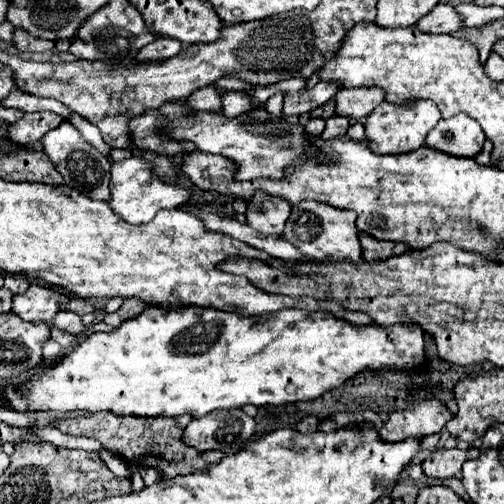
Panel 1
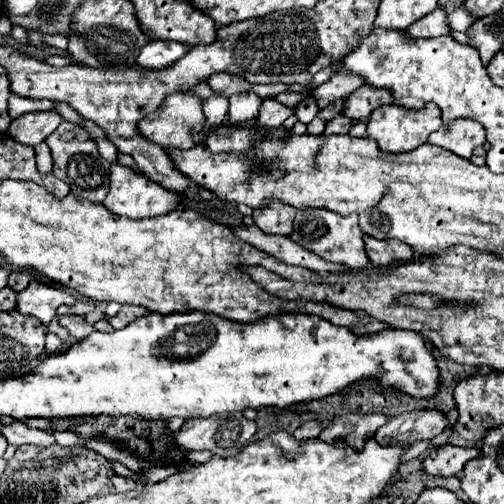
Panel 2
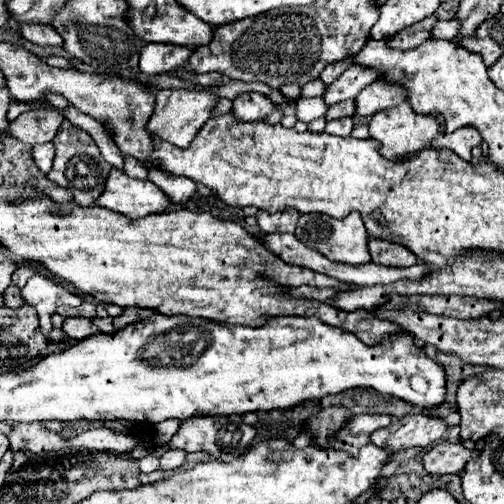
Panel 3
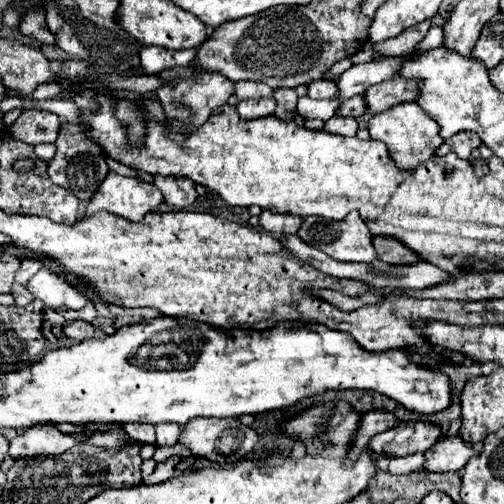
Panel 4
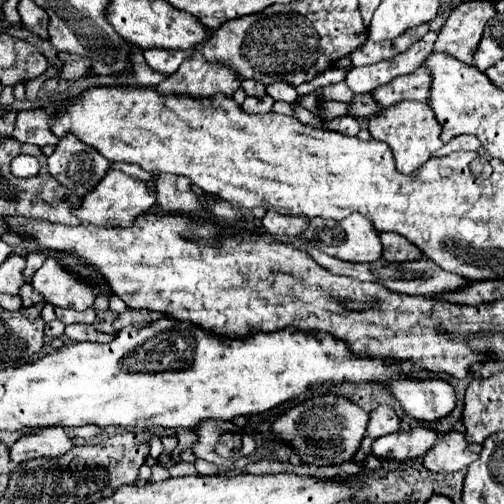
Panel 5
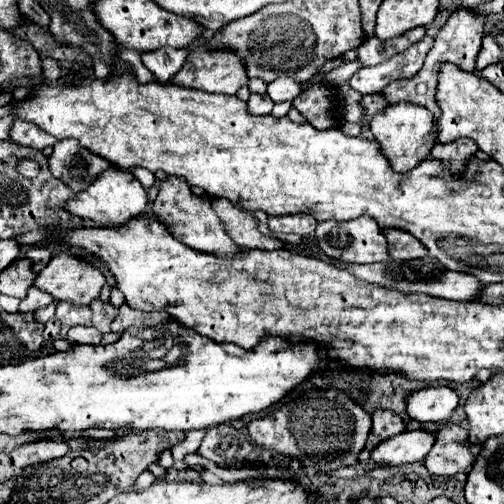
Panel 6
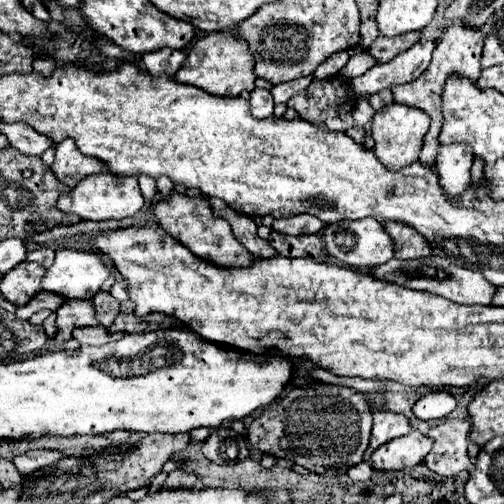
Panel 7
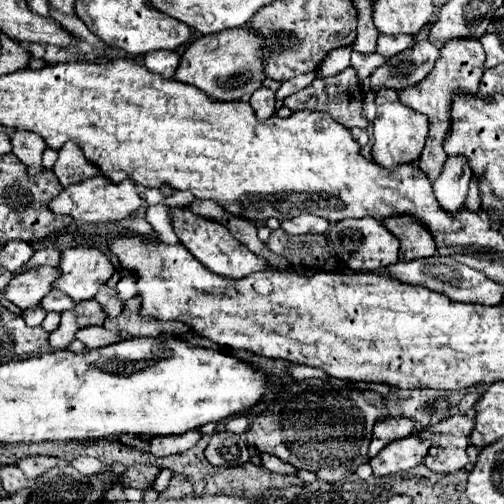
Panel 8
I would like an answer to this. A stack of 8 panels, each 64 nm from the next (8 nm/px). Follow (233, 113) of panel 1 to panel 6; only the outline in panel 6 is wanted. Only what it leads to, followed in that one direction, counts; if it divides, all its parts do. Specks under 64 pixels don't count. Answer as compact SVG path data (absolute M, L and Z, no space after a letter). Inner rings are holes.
M252 94L250 100L248 100L248 112L250 114L270 114L274 108L274 102L270 100L268 94Z

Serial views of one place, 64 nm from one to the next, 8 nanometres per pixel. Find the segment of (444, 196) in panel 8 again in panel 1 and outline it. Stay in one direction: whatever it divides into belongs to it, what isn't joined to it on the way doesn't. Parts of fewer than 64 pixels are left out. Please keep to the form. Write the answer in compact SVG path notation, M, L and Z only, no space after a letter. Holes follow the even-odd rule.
M452 116L448 120L440 120L426 136L426 146L448 152L452 156L474 158L484 144L486 136L476 120L470 116Z

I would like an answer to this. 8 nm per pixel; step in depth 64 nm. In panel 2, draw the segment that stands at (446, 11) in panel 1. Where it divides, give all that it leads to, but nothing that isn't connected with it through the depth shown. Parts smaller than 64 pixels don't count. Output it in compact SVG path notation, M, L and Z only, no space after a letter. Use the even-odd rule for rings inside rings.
M436 8L432 14L424 16L422 20L418 20L412 26L408 26L404 32L412 40L418 40L418 38L434 38L434 36L440 36L440 34L446 34L448 32L446 12L440 10L440 8Z

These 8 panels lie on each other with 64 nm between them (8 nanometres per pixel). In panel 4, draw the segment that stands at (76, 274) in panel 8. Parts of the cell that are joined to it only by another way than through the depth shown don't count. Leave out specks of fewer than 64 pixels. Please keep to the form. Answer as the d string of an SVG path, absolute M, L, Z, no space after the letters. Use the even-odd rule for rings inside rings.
M42 266L28 282L28 290L34 294L34 298L40 298L44 302L44 308L72 308L80 310L84 308L90 298L82 294L76 286L72 286L66 278L52 272L50 268Z

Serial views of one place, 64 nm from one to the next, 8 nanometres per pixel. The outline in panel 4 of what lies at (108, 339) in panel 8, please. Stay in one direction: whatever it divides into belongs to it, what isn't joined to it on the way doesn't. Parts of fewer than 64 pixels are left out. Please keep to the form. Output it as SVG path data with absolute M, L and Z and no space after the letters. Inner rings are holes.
M66 322L64 324L64 334L74 340L74 342L82 342L82 340L88 340L88 338L96 338L96 328L90 324L90 322Z

